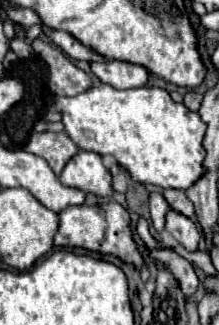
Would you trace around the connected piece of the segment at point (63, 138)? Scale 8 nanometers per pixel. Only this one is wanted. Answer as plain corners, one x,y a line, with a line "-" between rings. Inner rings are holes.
34,133
26,145
26,151
40,155
48,161
52,171
60,175
64,165
78,153
78,145
64,133

